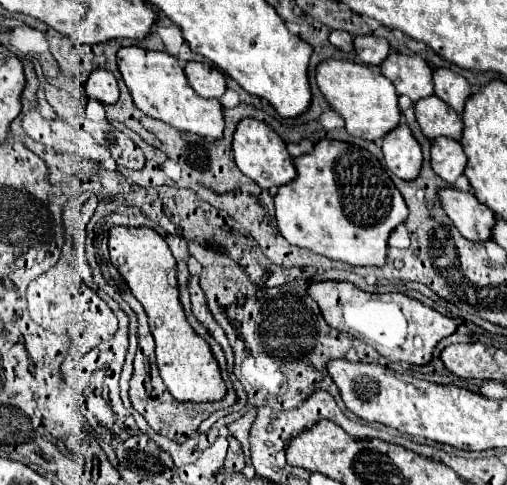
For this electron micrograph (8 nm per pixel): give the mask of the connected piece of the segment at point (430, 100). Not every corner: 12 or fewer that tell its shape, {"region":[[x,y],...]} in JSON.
{"region":[[438,96],[414,104],[428,140],[460,140],[462,118]]}

